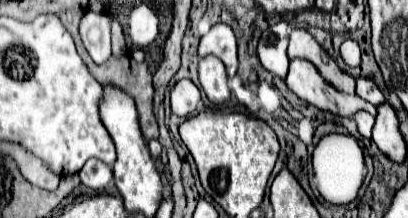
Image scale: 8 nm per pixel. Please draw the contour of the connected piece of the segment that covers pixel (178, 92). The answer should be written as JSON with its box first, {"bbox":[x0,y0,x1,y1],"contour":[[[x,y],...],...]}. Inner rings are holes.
{"bbox":[170,79,200,117],"contour":[[[190,79],[178,81],[170,91],[170,109],[178,117],[188,117],[196,111],[200,101],[200,91]]]}

